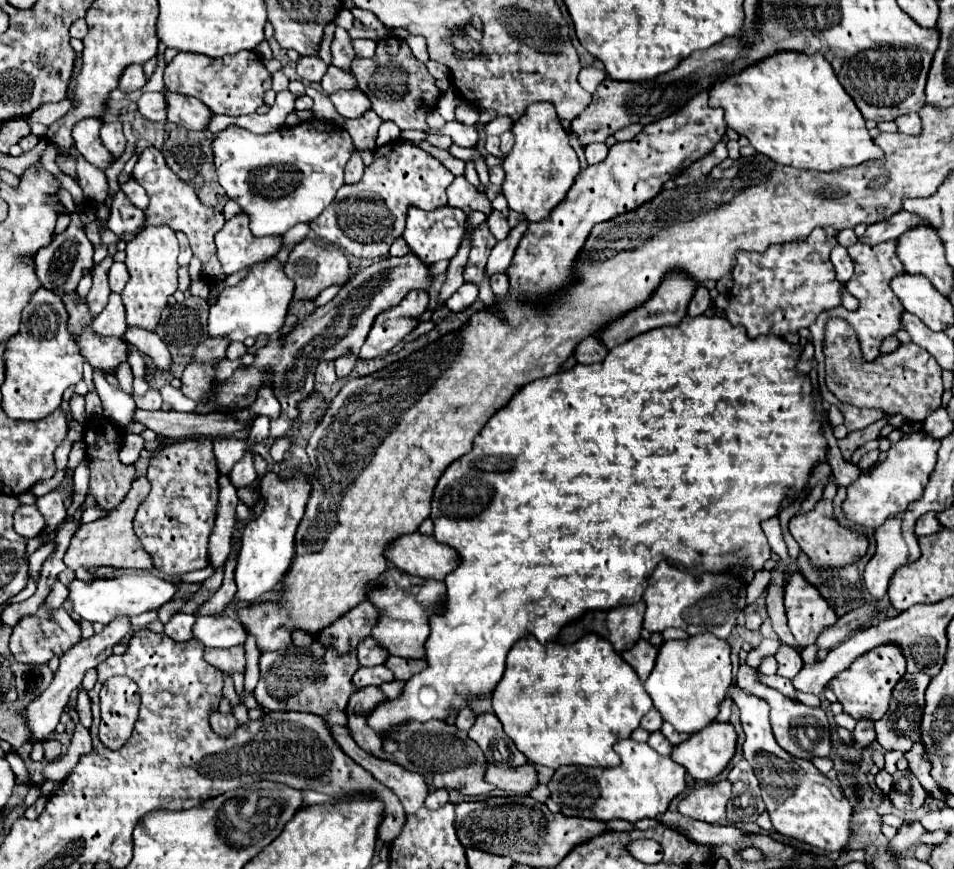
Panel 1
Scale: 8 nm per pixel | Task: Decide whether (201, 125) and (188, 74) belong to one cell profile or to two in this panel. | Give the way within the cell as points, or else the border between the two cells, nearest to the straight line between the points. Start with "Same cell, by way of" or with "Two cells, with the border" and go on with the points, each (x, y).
Two cells, with the border (165, 89), (176, 94), (196, 97), (207, 105), (214, 114)

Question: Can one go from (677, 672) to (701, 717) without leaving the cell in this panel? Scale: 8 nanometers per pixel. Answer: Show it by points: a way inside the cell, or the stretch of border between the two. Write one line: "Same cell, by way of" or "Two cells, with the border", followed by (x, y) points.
Same cell, by way of (684, 690)

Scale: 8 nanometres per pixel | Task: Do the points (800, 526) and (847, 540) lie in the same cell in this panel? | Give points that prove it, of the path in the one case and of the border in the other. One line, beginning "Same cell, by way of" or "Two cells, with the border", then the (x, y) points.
Same cell, by way of (823, 540)

